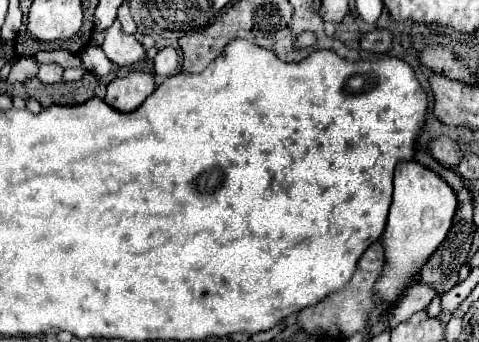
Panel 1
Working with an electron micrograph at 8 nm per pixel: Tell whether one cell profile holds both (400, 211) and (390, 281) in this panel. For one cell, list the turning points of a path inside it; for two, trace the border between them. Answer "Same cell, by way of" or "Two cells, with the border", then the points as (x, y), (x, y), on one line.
Same cell, by way of (400, 248)

